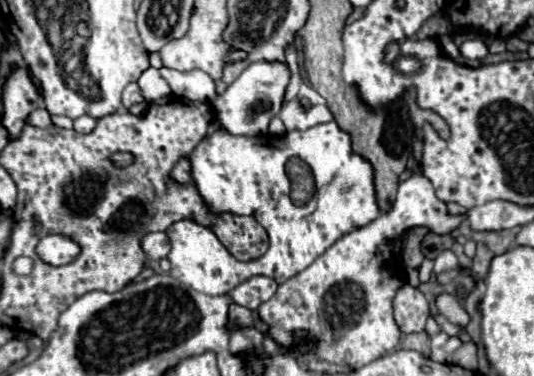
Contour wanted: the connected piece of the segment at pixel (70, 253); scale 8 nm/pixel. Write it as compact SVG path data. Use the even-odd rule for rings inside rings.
M51 234L37 244L37 252L47 264L61 266L61 264L69 264L79 254L79 246L65 236Z

